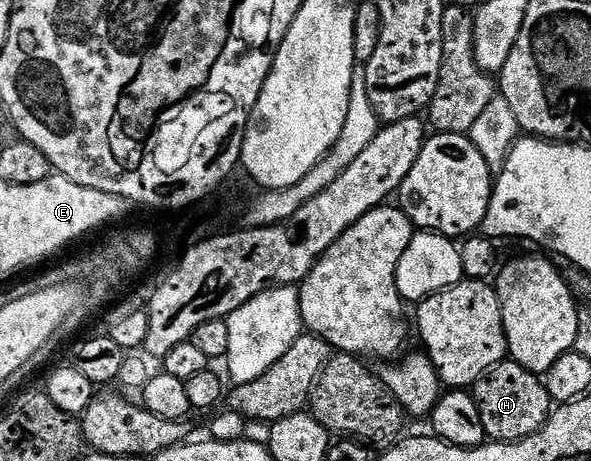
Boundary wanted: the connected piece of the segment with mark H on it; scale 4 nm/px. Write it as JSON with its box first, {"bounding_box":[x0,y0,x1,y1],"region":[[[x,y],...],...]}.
{"bounding_box":[471,359,551,443],"region":[[[512,359],[500,361],[494,369],[484,373],[472,386],[471,395],[479,407],[479,419],[483,419],[485,436],[493,443],[521,441],[524,437],[535,435],[545,426],[551,412],[544,380]]]}

